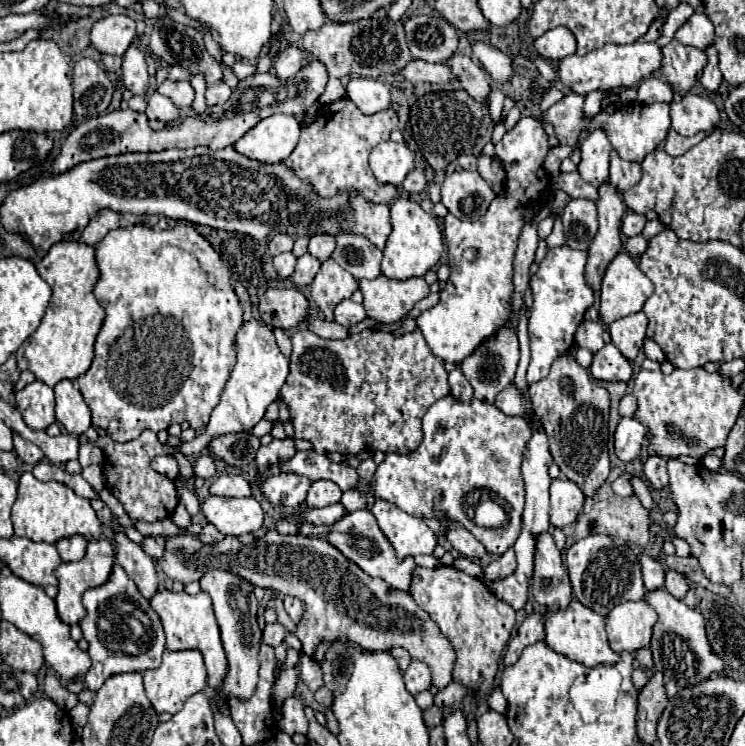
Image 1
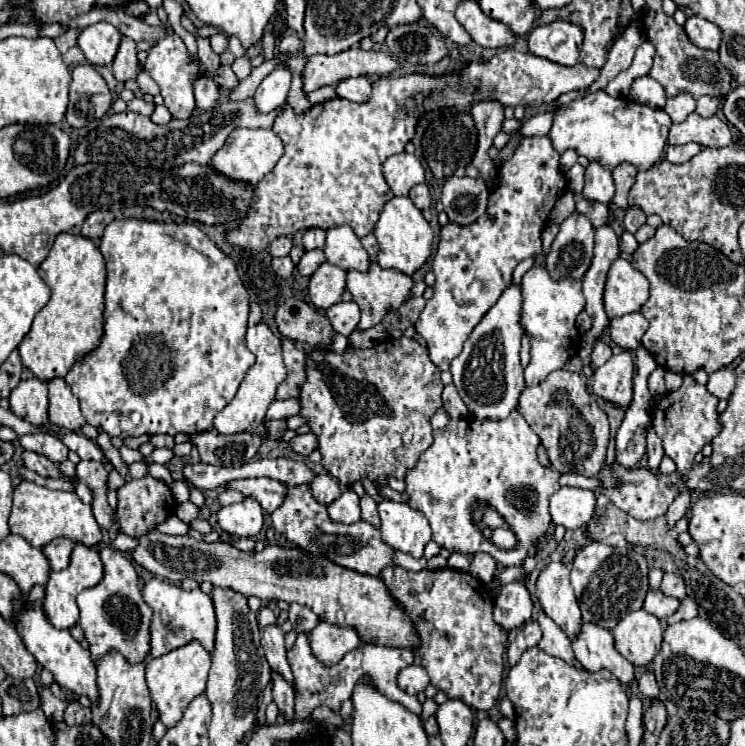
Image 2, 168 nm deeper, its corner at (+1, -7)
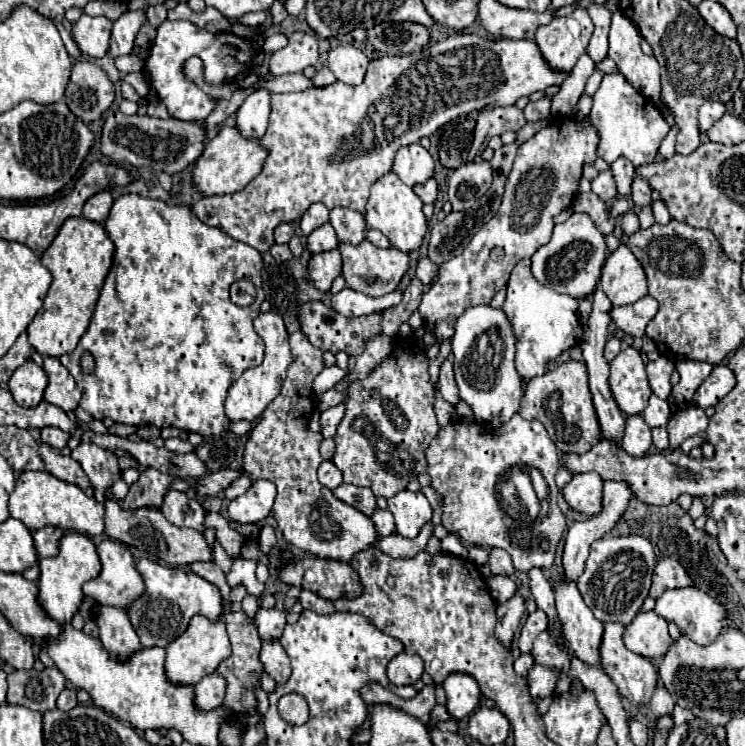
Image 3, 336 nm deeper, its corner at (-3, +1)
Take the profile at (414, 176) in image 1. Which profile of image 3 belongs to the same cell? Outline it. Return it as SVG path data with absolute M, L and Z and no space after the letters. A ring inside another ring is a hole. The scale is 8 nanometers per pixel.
M429 178L423 184L415 184L413 190L423 200L423 204L433 204L435 198L437 198L437 182L435 182L435 178Z

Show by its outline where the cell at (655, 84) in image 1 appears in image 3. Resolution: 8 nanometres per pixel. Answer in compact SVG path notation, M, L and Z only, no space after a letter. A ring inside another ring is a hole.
M621 12L613 14L609 32L609 58L615 60L619 72L655 106L661 106L661 72L653 56L641 52L641 36L635 24ZM615 42L621 42L615 48Z

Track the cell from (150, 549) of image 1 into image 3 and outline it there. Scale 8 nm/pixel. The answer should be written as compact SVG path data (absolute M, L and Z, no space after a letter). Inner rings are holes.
M23 472L17 478L15 490L9 498L9 512L29 530L59 526L63 530L75 530L87 536L99 536L105 530L105 508L95 498L85 496L79 486L63 482L49 472Z

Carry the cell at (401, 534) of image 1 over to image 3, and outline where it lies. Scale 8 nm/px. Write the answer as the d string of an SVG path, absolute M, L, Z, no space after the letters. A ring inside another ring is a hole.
M403 490L391 496L387 502L389 512L395 518L395 532L407 538L415 538L421 532L423 524L427 524L427 520L433 516L433 508L421 492Z

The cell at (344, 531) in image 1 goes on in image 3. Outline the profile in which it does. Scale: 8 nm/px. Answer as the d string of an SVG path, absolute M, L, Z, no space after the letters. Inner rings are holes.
M303 332L291 334L289 344L293 362L287 368L287 378L279 396L265 408L259 424L249 434L243 452L243 470L251 478L265 478L277 486L273 516L289 544L319 558L349 562L357 552L373 548L379 534L369 516L363 516L357 508L337 500L333 492L317 480L317 468L323 462L319 454L323 438L313 434L307 428L307 422L317 404L311 384L325 368L323 352L315 348Z

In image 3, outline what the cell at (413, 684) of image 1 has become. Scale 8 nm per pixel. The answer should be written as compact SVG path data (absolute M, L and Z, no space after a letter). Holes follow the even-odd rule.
M399 654L395 656L389 666L387 666L387 676L391 684L395 686L405 686L405 684L415 684L423 676L423 660L419 656L411 654Z

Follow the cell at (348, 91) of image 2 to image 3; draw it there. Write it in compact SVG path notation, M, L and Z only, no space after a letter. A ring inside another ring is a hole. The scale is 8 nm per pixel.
M337 46L329 50L329 68L337 80L357 86L363 82L369 58L355 46Z

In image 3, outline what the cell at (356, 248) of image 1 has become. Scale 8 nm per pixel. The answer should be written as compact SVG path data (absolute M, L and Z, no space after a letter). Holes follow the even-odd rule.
M333 208L329 224L335 228L337 240L343 244L361 244L365 240L365 218L349 208Z

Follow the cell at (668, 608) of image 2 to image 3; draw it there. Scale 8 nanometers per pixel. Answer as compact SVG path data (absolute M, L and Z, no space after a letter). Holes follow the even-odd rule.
M689 586L689 588L675 588L675 590L667 590L657 598L655 604L655 612L659 616L663 616L665 620L671 620L679 626L681 632L685 632L687 636L691 636L691 640L695 640L697 644L709 644L719 630L725 624L725 608L711 596L707 596L705 592Z

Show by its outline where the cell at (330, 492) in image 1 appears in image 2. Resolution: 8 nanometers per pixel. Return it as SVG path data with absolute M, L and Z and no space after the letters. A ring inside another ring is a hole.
M317 474L313 478L313 482L311 482L311 492L313 492L315 500L325 504L325 506L331 504L333 500L337 500L339 494L341 494L339 482L333 476L329 476L329 474Z

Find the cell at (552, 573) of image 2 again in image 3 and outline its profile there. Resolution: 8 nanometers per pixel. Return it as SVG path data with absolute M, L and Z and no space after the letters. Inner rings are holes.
M565 576L555 584L555 602L559 620L563 624L565 638L571 650L587 664L599 666L599 644L603 636L603 624L593 616L581 598L575 582L567 582Z

